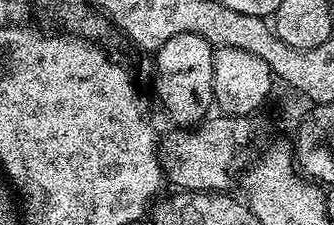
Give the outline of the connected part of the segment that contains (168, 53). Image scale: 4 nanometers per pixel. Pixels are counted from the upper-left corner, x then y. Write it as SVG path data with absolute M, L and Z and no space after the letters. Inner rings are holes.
M182 34L173 36L173 40L165 40L159 50L154 51L155 58L155 94L159 97L161 105L167 109L167 114L172 118L174 125L179 128L195 128L212 113L215 106L213 96L213 56L215 50L211 43L201 36Z

